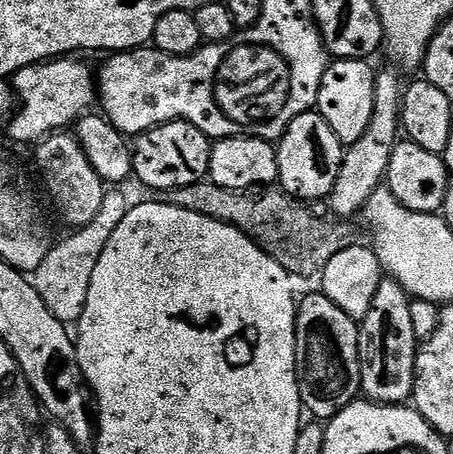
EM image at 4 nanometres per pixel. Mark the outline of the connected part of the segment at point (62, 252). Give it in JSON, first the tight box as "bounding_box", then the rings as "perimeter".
{"bounding_box":[32,187,130,325],"perimeter":[[[118,187],[109,188],[94,217],[90,217],[82,228],[77,228],[72,236],[55,242],[42,259],[42,264],[32,272],[32,280],[39,296],[46,302],[50,311],[66,325],[79,322],[82,310],[85,309],[95,266],[106,249],[106,242],[110,241],[111,234],[118,229],[119,222],[128,212],[130,200],[121,191],[123,190]]]}

